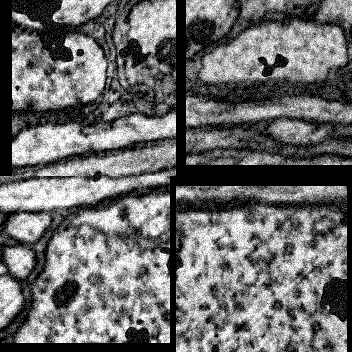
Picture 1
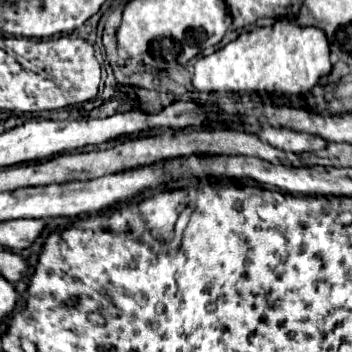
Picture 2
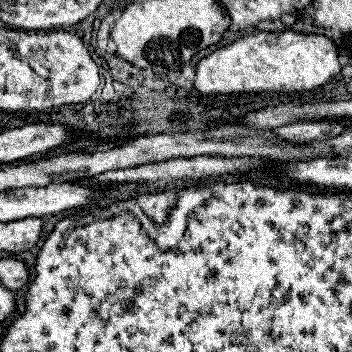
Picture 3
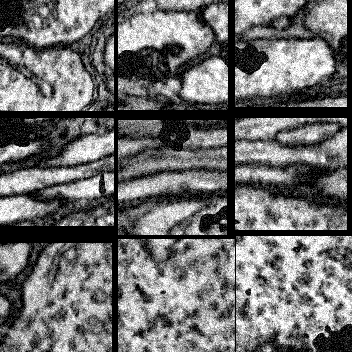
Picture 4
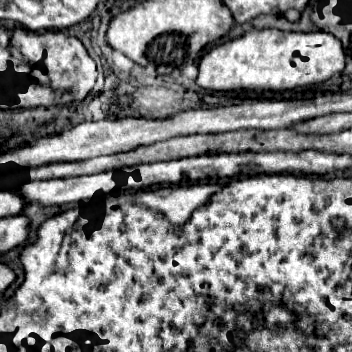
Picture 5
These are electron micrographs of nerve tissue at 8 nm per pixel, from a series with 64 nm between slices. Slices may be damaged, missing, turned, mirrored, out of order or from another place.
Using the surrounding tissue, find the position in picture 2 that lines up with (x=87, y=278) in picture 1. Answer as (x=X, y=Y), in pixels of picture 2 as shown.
(x=94, y=291)

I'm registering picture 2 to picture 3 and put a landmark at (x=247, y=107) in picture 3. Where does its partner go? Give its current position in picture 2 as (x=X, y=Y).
(x=243, y=105)

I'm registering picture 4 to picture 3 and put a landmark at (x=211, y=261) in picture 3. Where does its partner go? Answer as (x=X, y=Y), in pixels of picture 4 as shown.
(x=206, y=282)

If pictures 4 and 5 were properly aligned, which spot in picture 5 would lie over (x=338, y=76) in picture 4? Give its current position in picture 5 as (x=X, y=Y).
(x=346, y=74)

